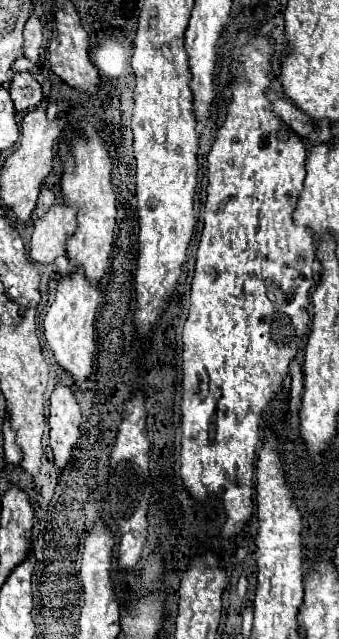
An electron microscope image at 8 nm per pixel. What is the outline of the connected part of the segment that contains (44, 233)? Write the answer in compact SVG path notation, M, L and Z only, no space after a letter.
M53 205L33 225L29 257L35 263L53 263L59 255L65 255L65 241L77 227L75 209L67 205Z

